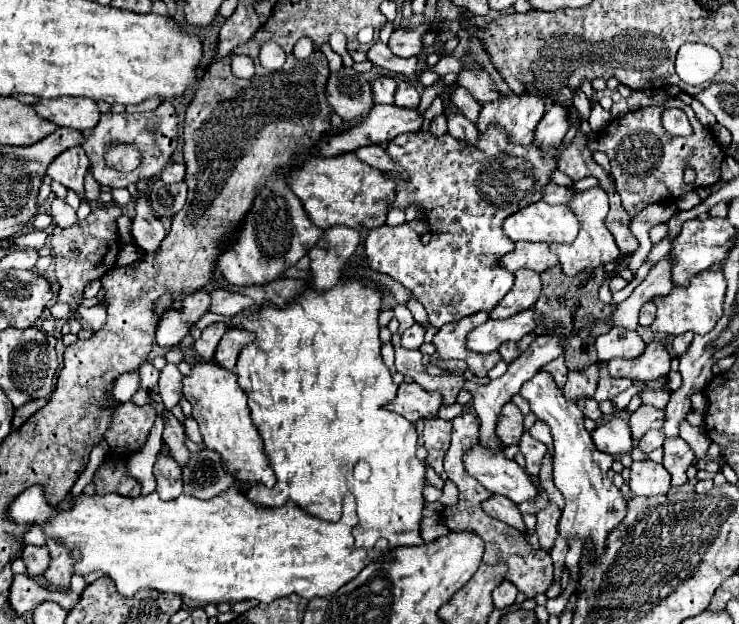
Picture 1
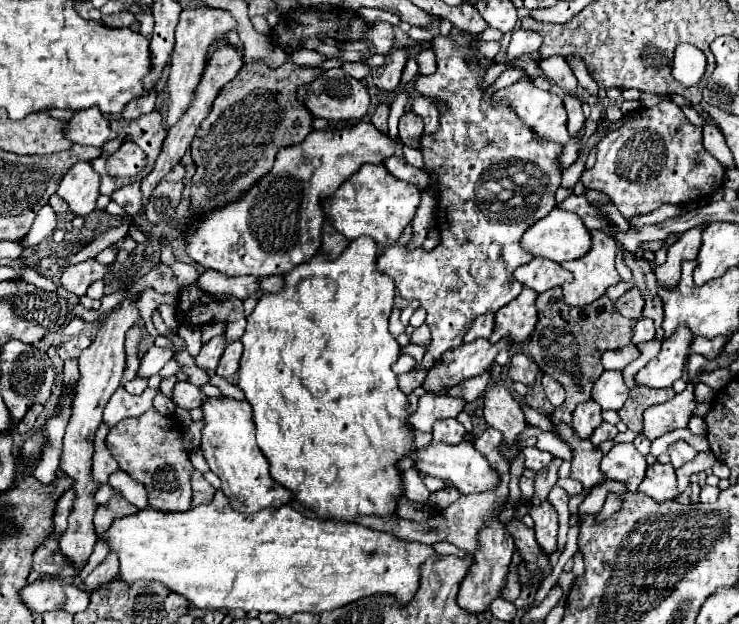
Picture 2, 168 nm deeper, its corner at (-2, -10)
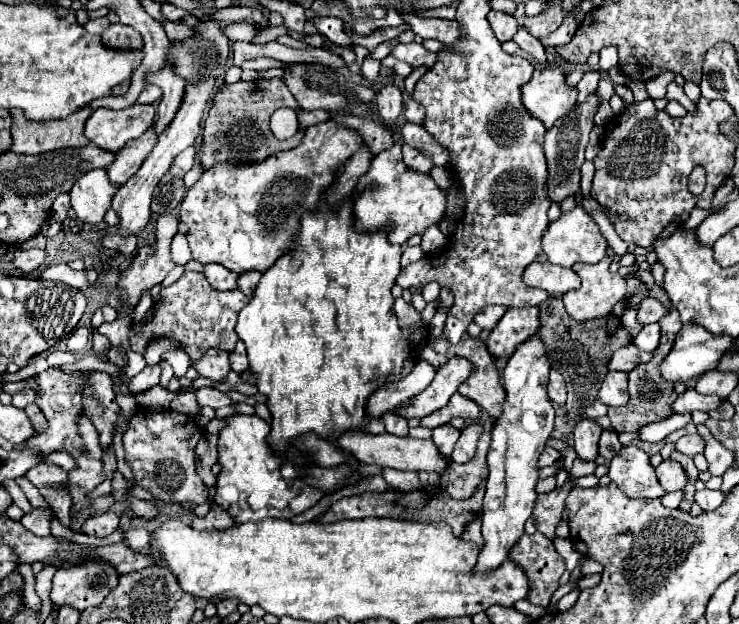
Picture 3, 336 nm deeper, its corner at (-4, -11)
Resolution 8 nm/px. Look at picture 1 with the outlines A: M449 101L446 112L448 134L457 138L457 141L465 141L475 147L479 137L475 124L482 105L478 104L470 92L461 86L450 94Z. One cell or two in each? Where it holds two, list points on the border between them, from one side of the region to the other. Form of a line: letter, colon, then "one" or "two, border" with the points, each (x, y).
A: two, border (450, 102), (462, 113), (474, 124)

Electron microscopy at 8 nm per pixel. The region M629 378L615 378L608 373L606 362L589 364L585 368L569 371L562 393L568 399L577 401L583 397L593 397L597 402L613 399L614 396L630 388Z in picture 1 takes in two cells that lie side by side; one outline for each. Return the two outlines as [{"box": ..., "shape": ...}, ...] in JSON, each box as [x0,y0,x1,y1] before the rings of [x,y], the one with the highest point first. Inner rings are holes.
[{"box":[562,363,601,401],"shape":[[[601,363],[589,364],[585,368],[569,371],[562,393],[568,399],[577,401],[583,397],[594,397],[596,393]]]},{"box":[593,362,633,403],"shape":[[[601,362],[598,385],[593,399],[599,403],[604,400],[613,399],[614,396],[624,392],[626,388],[630,388],[632,385],[633,381],[629,380],[629,378],[610,376],[606,362]]]}]

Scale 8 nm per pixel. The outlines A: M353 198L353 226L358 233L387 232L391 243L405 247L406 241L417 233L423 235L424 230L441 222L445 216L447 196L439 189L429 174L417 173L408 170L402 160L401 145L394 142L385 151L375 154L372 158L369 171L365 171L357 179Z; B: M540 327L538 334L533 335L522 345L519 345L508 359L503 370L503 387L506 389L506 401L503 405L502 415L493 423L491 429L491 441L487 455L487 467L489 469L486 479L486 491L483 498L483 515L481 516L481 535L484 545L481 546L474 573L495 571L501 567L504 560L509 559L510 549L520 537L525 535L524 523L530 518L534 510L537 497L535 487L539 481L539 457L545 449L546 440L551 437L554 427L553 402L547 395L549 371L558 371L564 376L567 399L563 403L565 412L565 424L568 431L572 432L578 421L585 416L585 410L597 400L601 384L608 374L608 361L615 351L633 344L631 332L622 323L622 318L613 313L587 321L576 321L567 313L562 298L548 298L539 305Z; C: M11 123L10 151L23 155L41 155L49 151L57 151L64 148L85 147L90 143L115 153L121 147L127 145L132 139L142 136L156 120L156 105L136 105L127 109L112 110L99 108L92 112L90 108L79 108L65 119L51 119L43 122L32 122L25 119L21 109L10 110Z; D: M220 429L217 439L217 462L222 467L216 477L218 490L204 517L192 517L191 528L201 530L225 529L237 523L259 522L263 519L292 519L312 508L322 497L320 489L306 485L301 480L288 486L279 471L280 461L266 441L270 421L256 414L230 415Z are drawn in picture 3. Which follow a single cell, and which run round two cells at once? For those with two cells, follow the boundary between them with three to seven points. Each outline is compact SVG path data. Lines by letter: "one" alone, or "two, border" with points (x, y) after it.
A: one
B: two, border (538, 334), (540, 342), (544, 347), (545, 356), (552, 368)
C: two, border (92, 113), (87, 117), (83, 127), (83, 133), (91, 142)
D: two, border (213, 499), (230, 515), (235, 523)

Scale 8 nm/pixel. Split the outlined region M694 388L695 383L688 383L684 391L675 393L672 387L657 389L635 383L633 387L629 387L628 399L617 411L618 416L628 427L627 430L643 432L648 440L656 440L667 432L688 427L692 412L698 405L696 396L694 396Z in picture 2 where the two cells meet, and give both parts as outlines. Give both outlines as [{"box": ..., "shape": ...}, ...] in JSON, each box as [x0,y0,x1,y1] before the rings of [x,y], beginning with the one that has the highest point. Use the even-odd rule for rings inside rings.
[{"box":[617,383,675,432],"shape":[[[635,383],[629,387],[629,396],[626,403],[617,411],[620,420],[626,424],[627,430],[643,432],[643,414],[646,409],[656,404],[662,404],[675,396],[675,390],[668,388],[649,388]]]},{"box":[643,383,698,440],"shape":[[[688,383],[684,391],[675,393],[667,402],[650,406],[643,414],[643,433],[648,440],[656,440],[667,432],[688,427],[692,412],[698,405],[695,383]]]}]

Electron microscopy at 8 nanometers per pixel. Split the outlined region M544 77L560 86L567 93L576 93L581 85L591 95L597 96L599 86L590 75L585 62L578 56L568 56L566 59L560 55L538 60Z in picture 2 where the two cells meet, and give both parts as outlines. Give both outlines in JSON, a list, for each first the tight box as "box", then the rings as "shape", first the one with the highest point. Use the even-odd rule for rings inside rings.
[{"box":[538,55,579,93],"shape":[[[560,55],[538,60],[544,77],[548,77],[550,81],[560,86],[567,93],[576,93],[579,82],[574,77],[571,67],[566,63],[566,59]]]},{"box":[566,56,600,96],"shape":[[[568,56],[566,58],[566,63],[571,67],[572,74],[574,74],[574,77],[578,80],[579,85],[581,85],[591,95],[597,96],[600,85],[598,85],[590,75],[585,66],[585,62],[578,56]]]}]

